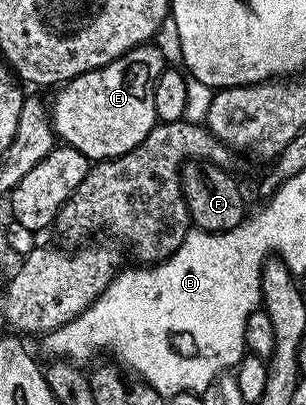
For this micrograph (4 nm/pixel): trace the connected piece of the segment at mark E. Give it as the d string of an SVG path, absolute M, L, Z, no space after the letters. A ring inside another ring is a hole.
M144 45L126 51L120 59L115 59L104 67L98 67L95 71L87 71L56 90L59 92L56 93L55 100L49 103L49 118L56 136L66 146L77 149L89 161L102 161L129 153L137 145L141 145L141 141L145 141L145 137L154 129L157 122L153 89L165 70L163 51L155 46Z

